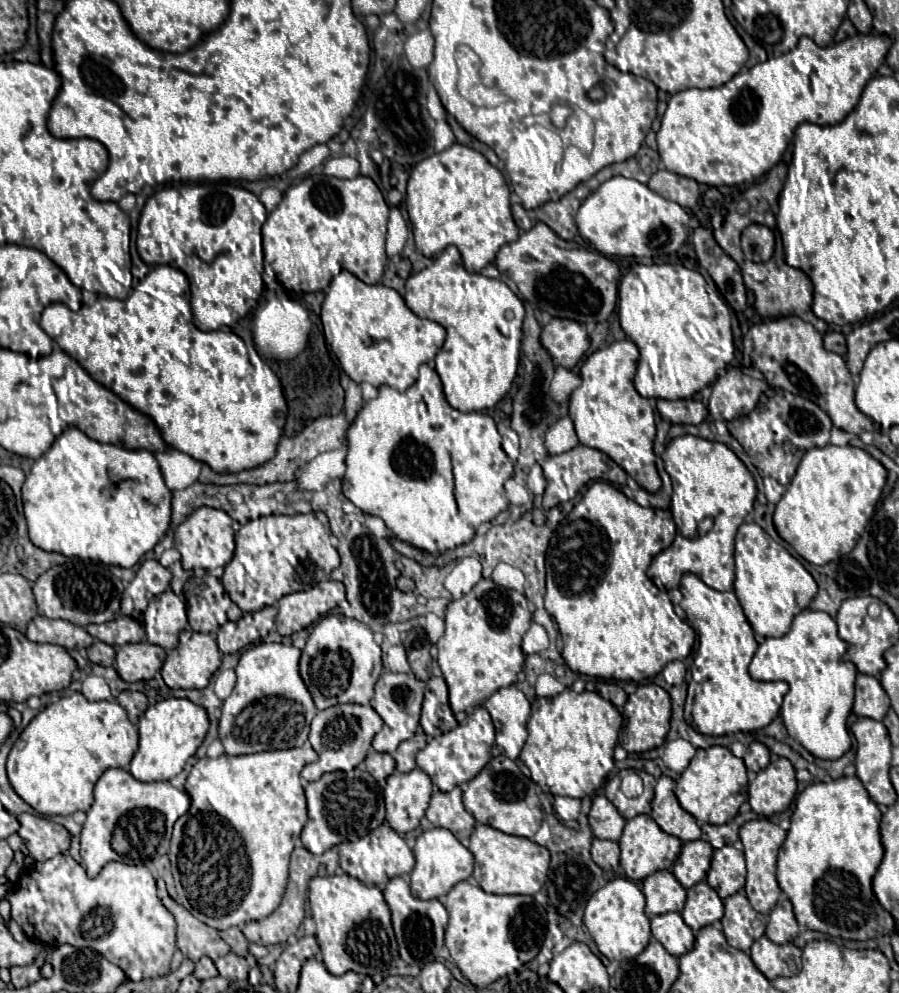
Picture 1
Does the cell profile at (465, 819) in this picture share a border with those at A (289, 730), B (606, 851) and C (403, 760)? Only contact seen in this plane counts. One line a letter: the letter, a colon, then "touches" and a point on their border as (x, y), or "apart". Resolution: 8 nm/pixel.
A: apart
B: apart
C: apart

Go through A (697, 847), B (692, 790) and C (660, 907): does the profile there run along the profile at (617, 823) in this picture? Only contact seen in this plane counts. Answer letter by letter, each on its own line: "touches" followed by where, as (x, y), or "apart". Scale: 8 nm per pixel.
A: apart
B: apart
C: apart

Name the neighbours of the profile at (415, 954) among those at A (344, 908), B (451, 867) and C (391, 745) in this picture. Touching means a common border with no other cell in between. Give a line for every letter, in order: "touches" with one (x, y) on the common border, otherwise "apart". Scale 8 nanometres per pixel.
A: touches (392, 926)
B: touches (419, 897)
C: apart

